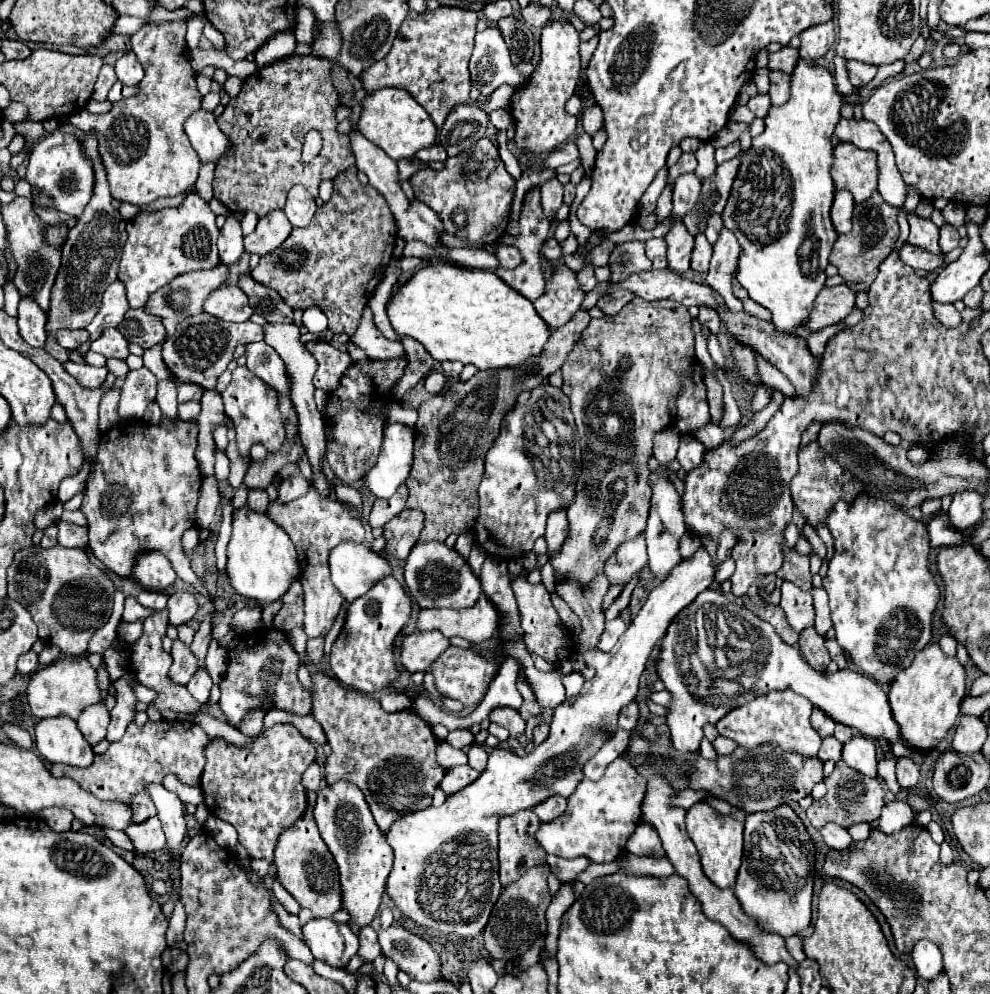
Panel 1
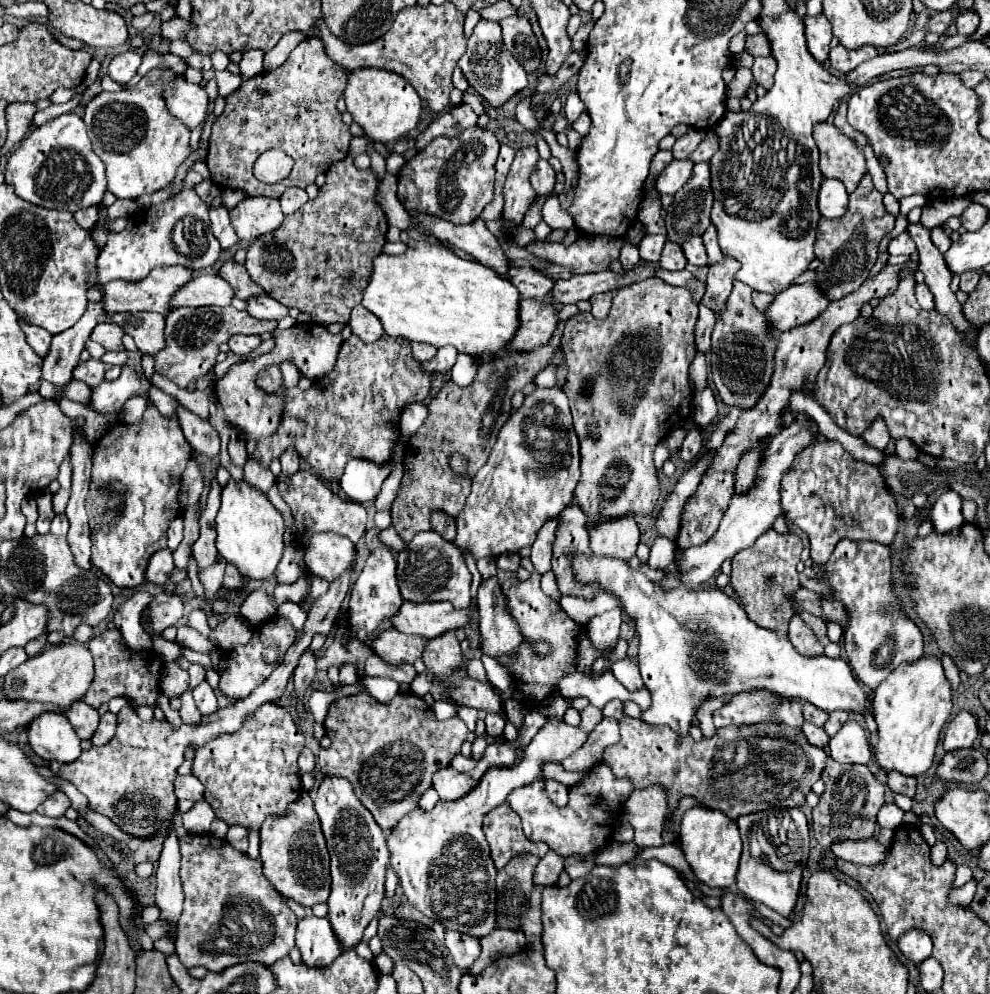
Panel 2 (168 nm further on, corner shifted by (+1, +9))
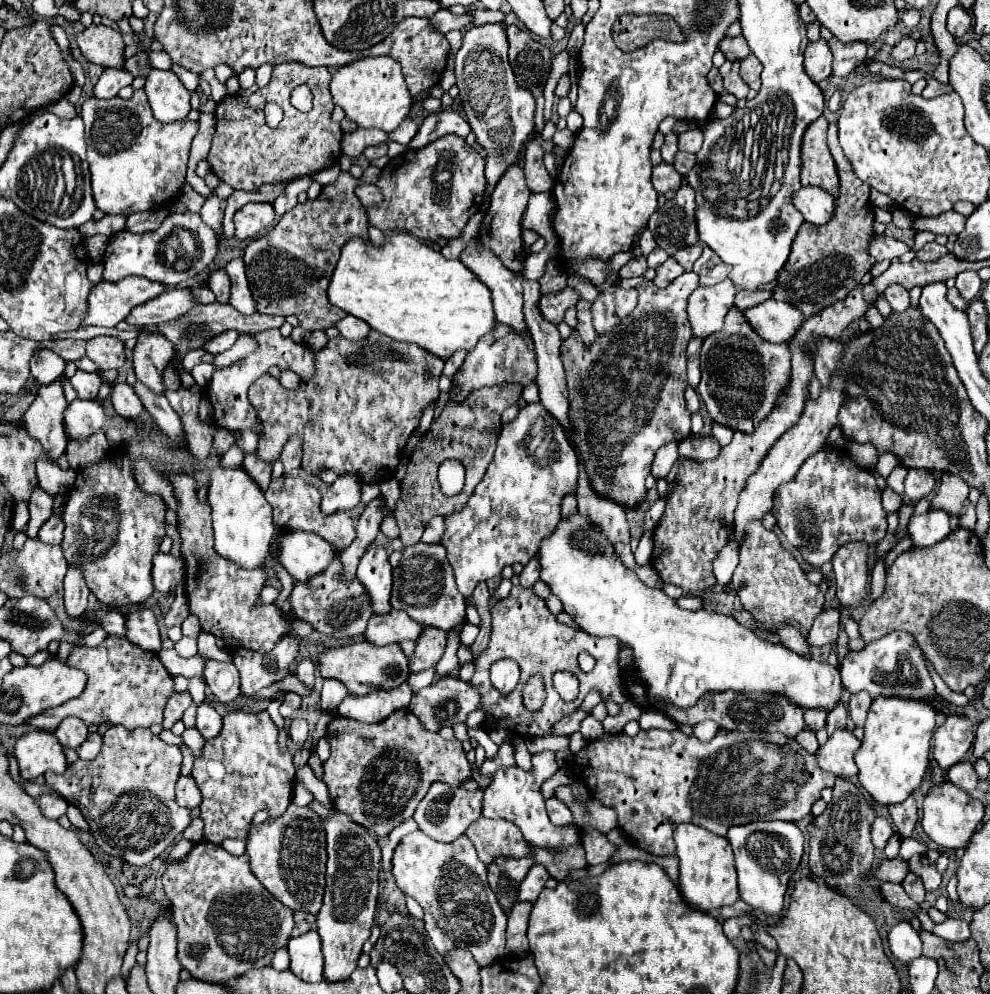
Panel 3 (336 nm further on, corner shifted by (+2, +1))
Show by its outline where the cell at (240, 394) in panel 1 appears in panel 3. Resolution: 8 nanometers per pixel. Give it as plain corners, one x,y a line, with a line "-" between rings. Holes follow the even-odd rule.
264,330
252,334
252,338
258,342
258,348
244,356
240,362
234,362
226,368
218,368
212,374
212,380
206,388
206,396
214,408
214,424
218,428
226,428
230,432
256,428
260,432
260,422
256,420
256,410
248,402
248,388
254,380
258,380
262,374
266,374
272,366
278,366
280,370
292,370
302,380
310,378
314,372
314,350
310,350
306,344
294,344
290,338
282,338
280,330

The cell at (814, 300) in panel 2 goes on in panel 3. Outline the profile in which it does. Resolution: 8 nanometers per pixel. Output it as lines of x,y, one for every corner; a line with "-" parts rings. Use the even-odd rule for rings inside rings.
764,300
758,306
744,310
744,316
752,328
756,328
758,336
770,340
770,344
780,344
792,340
796,328
804,322
804,316
796,312
794,306
778,300

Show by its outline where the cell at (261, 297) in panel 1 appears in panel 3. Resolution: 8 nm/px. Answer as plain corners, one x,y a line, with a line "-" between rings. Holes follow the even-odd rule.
222,268
210,274
208,288
216,294
216,300
228,302
228,298
230,298
230,280
228,280
228,274

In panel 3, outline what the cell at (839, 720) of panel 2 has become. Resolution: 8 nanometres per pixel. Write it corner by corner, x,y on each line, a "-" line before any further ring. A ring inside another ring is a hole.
840,702
836,708
832,708
832,712
828,714
828,720
826,720
826,730
828,734
832,734
834,730
838,728
846,728
846,720
848,720
848,712
844,708
844,704

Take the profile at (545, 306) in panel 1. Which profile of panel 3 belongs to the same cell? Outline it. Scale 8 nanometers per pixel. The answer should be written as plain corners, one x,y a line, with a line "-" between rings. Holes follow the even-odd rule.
496,324
492,334
482,336
476,348
468,354
466,362
462,364
460,372
452,378
450,388
450,400
452,402
464,402
472,390
478,390
482,386
498,386
504,382
516,382
522,386
528,386
536,380
536,354
534,344
526,336
514,334
508,326

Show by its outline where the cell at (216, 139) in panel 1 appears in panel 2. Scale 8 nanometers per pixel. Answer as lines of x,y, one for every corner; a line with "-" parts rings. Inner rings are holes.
177,78
175,82
165,86
165,102
167,110
175,118
185,122
185,126
189,126
191,130
201,126
207,118
209,98
205,88
201,88
199,84
189,84
183,78

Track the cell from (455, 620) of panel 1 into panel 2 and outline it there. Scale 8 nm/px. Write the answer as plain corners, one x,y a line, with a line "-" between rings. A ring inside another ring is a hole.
473,599
469,608
457,610
449,602
403,602
397,616
393,616
393,626
405,634
419,634
419,636
441,636
449,630
465,628
471,624
473,614
477,614
477,601

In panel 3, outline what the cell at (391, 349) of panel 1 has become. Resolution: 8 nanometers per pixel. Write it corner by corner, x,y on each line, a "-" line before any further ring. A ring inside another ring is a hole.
344,316
342,320
336,322
336,328
348,340
362,340
370,332
370,326
364,320
354,318
354,316

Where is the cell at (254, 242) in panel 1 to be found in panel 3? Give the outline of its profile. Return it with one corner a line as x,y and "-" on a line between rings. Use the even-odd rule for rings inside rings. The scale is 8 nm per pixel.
250,202
250,204
242,206
234,214
236,238
238,240
254,238
254,236
262,234
266,228
270,228
272,222
274,222
274,208
272,208
272,204
268,204
268,202
264,202
264,204

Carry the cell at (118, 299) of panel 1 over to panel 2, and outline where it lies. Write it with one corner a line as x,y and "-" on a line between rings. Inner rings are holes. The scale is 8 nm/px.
103,298
99,302
89,302
85,314
73,328
53,336
49,356
45,356
43,362
45,380
57,386
63,386
65,382
71,380
71,370
79,364
79,356
85,348
85,342
89,340
93,328
99,324
99,318
103,316
109,316
105,314

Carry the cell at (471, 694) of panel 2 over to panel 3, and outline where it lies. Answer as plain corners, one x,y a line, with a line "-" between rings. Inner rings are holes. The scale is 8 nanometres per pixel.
444,676
428,688
414,692
410,710
416,714
424,730
438,732
442,726
464,722
478,708
480,694
468,682

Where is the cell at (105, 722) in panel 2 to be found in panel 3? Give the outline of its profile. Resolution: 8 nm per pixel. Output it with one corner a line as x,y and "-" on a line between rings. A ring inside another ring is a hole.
90,734
78,748
78,758
80,760
94,760
96,754
100,752
100,746
102,746
102,736
100,734

